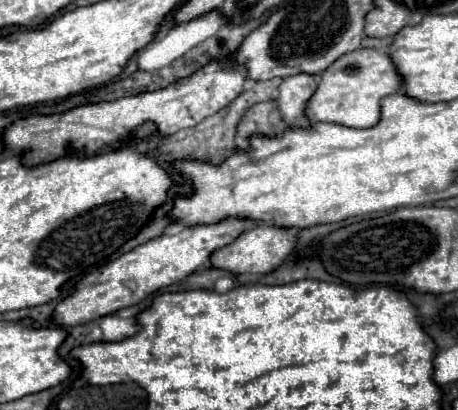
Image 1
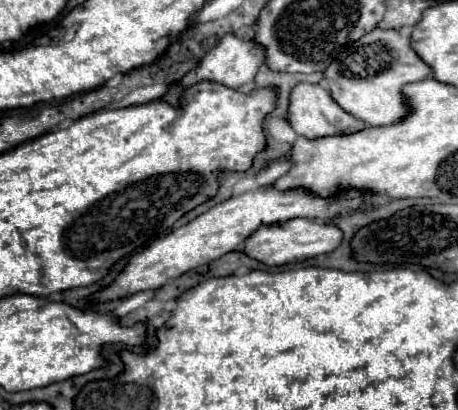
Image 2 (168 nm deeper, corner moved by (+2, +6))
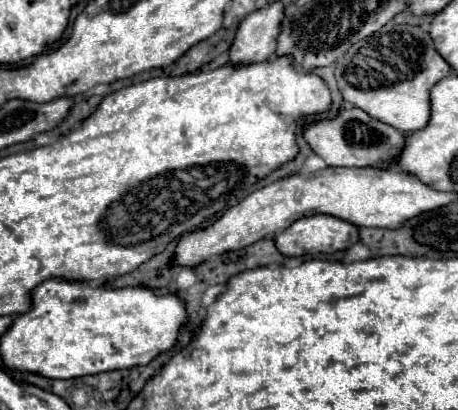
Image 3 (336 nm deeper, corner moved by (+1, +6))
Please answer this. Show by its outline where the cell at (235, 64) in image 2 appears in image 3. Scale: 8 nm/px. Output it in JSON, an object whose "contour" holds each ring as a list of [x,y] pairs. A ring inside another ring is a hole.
{"contour":[[[275,1],[269,7],[247,15],[241,21],[231,43],[229,65],[251,65],[251,61],[274,61],[281,19],[281,1]]]}

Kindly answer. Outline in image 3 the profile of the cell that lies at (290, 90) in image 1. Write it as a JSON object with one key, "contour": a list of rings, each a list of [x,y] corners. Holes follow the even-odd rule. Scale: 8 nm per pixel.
{"contour":[[[341,107],[337,117],[333,119],[321,119],[305,123],[303,137],[309,143],[309,147],[325,159],[331,167],[389,167],[397,161],[399,151],[403,149],[403,133],[393,129],[391,125],[385,125],[373,117],[369,117],[365,111],[357,107]]]}

